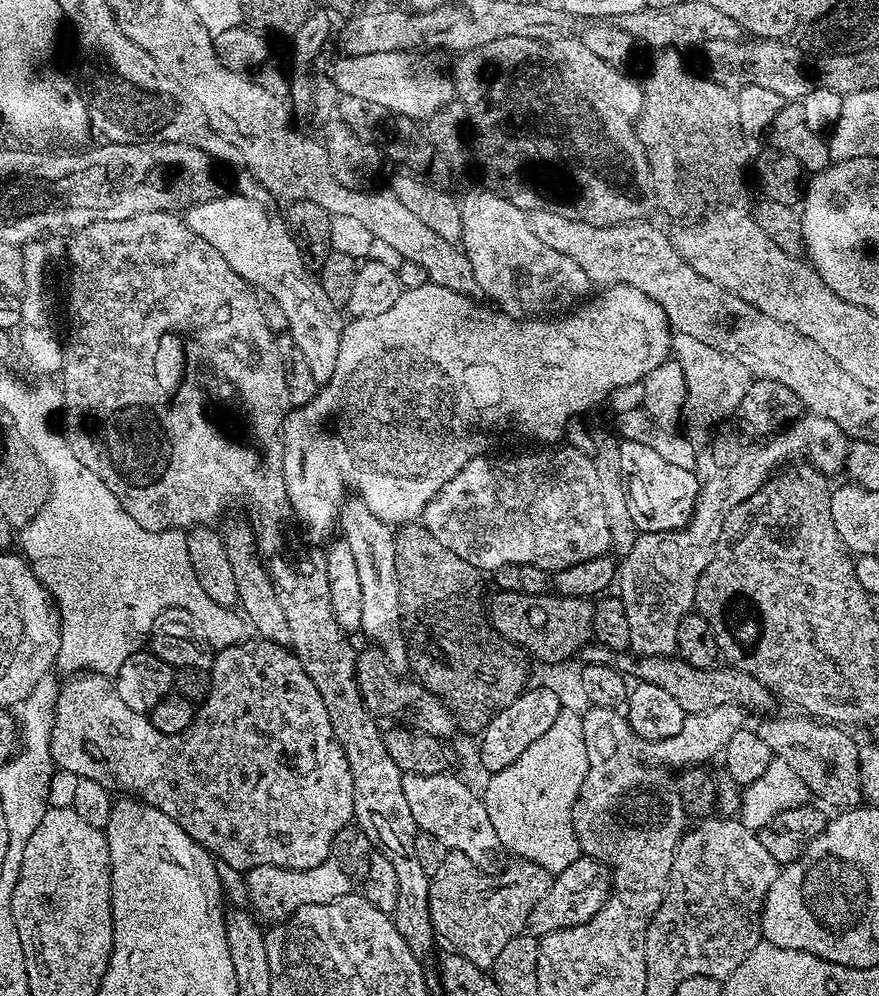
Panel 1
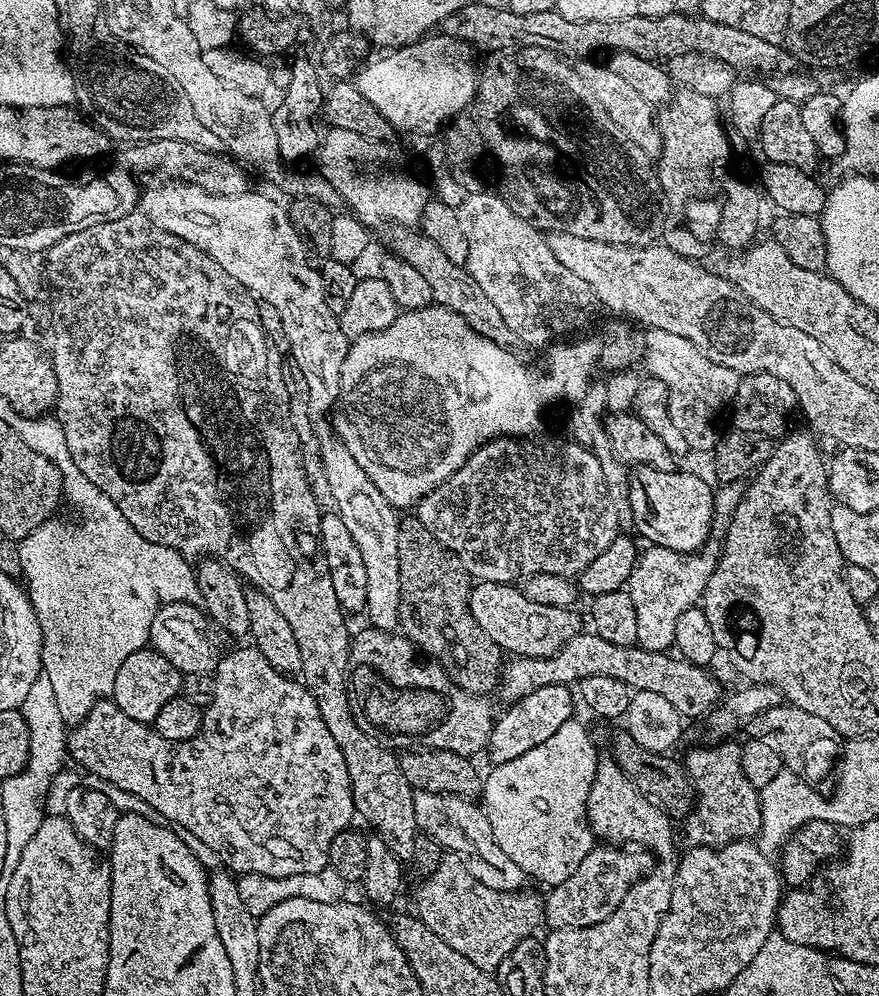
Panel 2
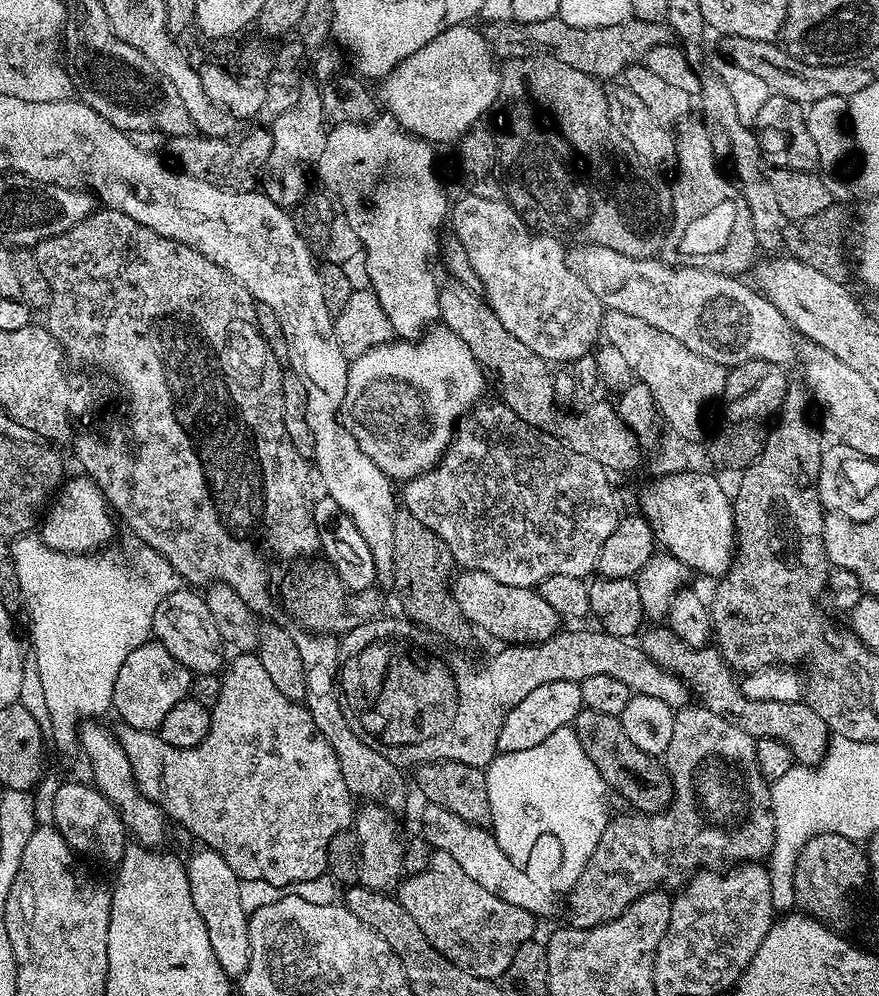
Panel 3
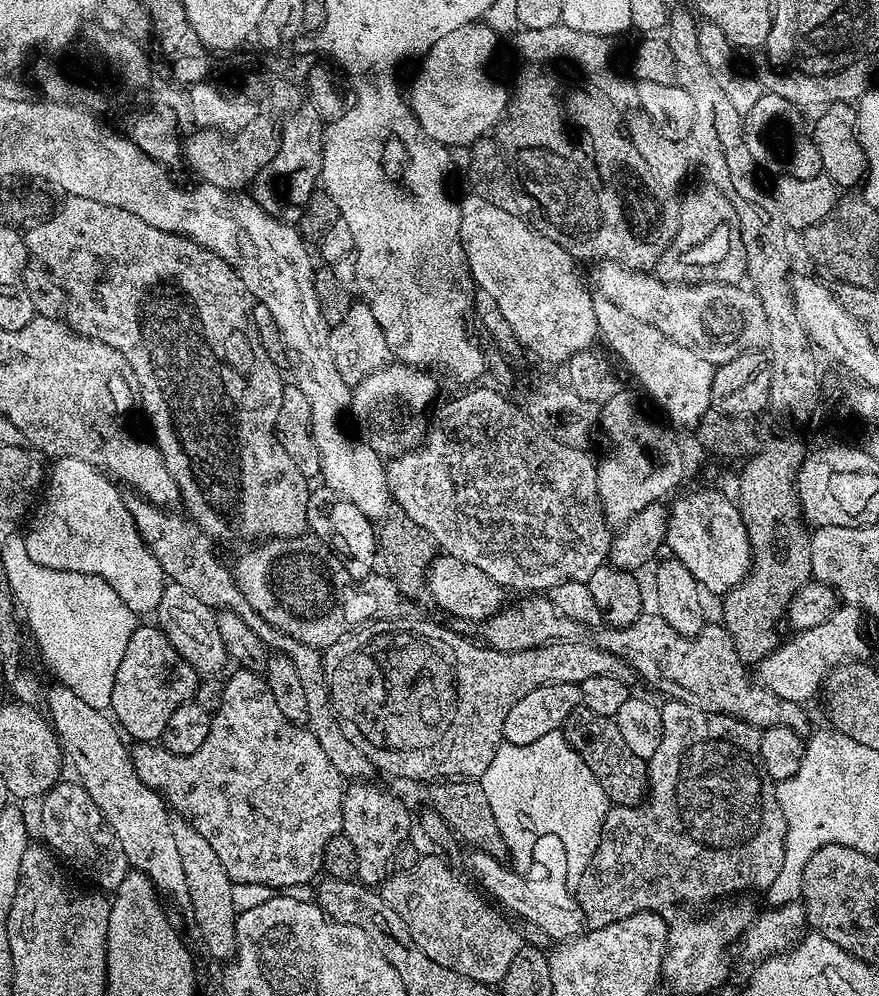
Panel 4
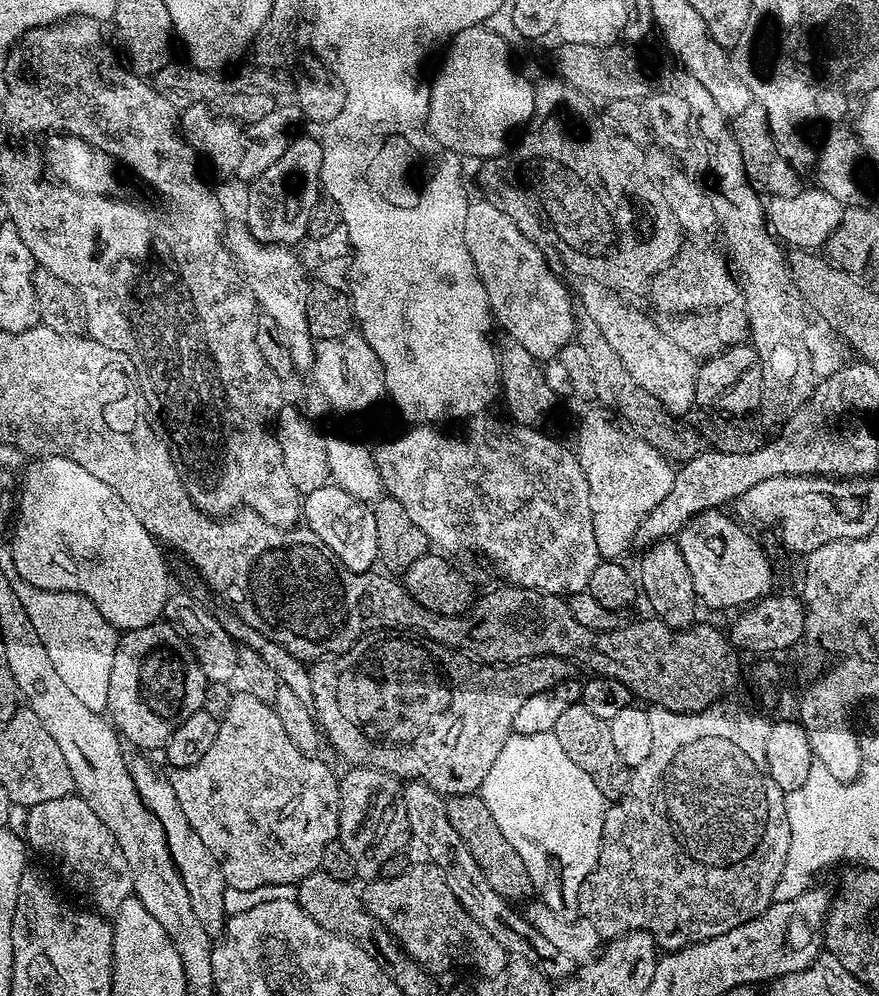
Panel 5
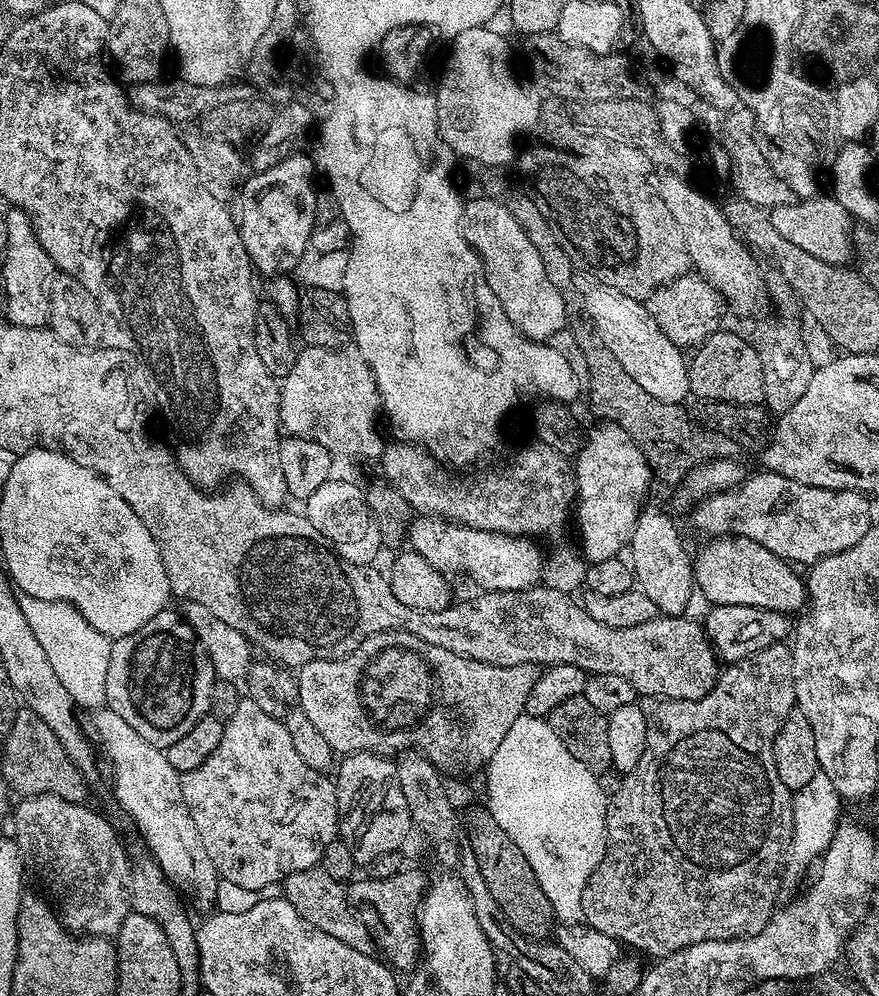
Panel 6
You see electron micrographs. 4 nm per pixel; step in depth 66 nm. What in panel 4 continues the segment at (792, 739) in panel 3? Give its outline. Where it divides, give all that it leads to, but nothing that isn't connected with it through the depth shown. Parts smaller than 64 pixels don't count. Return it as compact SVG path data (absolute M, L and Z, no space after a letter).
M641 614L635 622L625 628L609 631L607 651L612 652L620 660L625 660L633 671L642 676L648 683L653 684L660 692L665 692L668 698L681 704L688 705L693 710L714 712L717 716L733 716L751 728L773 728L782 726L795 732L803 733L808 720L804 717L805 709L794 702L786 702L786 698L778 698L778 694L770 694L770 690L760 687L746 669L745 661L736 652L730 634L724 629L723 623L705 623L697 636L679 636L658 614Z

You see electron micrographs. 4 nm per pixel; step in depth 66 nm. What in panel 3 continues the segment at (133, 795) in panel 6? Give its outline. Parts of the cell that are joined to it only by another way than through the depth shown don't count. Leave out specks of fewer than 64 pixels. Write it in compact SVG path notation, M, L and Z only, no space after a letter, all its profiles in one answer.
M201 847L192 857L187 857L186 867L190 892L202 922L206 922L206 934L210 934L210 946L214 946L214 956L224 968L229 978L239 978L250 962L250 934L248 918L250 913L240 903L239 884L241 879L226 866L222 858L212 848Z

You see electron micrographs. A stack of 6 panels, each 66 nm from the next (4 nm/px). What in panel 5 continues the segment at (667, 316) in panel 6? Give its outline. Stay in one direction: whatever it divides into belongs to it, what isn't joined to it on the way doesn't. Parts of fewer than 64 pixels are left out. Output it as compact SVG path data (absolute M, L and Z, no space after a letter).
M706 248L681 250L673 257L671 263L665 265L657 276L652 277L652 300L668 314L692 314L697 310L716 310L729 303L728 296L738 292L738 284L728 273L730 264L723 255L710 252Z

